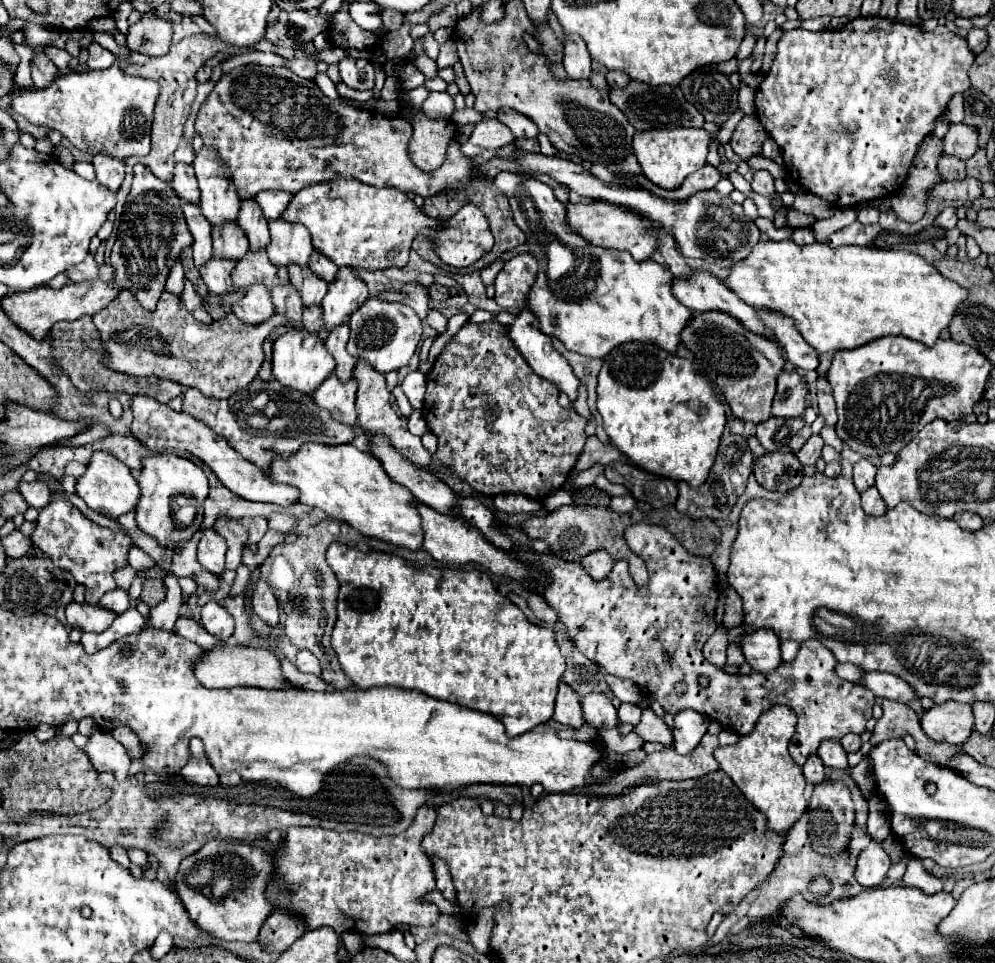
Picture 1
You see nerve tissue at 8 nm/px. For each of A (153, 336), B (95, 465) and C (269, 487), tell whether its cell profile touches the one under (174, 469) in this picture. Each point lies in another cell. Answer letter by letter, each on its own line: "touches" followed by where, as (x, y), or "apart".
A: apart
B: touches (139, 494)
C: touches (166, 451)

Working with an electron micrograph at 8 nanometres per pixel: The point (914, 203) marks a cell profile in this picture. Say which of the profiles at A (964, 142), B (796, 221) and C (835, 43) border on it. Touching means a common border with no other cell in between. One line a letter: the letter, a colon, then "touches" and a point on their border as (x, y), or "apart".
A: touches (942, 146)
B: apart
C: touches (912, 162)

